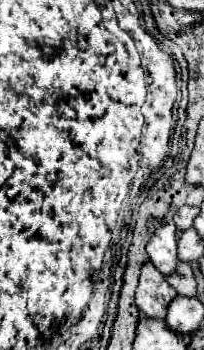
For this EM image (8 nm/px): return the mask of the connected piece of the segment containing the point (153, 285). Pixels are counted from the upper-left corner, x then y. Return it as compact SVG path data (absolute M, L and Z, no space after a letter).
M152 262L142 266L140 284L136 288L136 306L148 318L166 318L170 302L178 296L178 292L166 282L166 278L154 268Z

